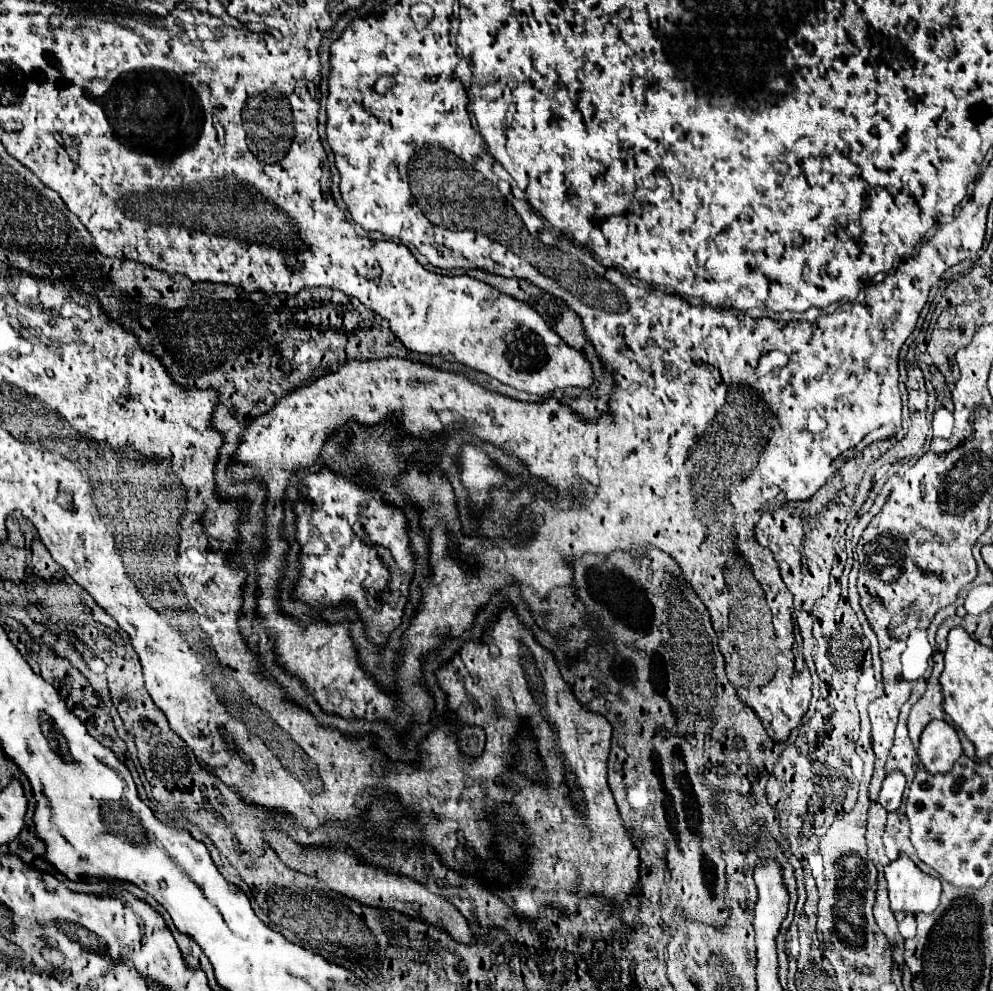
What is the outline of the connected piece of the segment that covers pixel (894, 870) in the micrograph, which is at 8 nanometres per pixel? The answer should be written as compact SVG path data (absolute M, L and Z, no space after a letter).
M900 856L884 868L892 912L932 914L940 900L940 880L924 874L910 858Z

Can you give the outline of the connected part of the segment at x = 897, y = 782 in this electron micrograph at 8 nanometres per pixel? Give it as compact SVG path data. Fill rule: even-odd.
M892 772L884 778L882 782L882 790L880 790L880 804L888 810L888 812L896 812L902 800L902 792L906 786L906 778L902 772Z

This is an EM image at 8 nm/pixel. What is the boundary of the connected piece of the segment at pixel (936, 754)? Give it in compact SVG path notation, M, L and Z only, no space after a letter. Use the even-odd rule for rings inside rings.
M932 720L920 734L918 758L926 772L946 774L962 756L962 746L956 730L944 720Z

